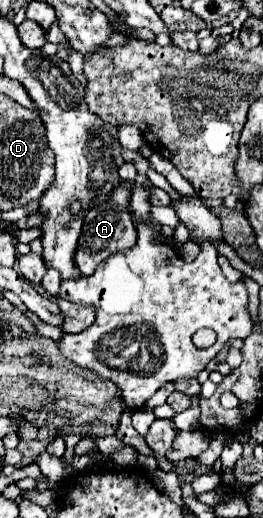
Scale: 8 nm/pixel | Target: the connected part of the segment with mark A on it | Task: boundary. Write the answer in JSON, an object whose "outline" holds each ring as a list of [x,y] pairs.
{"outline":[[[130,180],[126,182],[126,186],[118,186],[112,192],[112,196],[108,198],[108,204],[102,204],[100,208],[92,208],[92,212],[86,214],[82,234],[78,238],[76,254],[74,254],[74,262],[80,270],[80,276],[92,276],[96,266],[100,262],[104,262],[108,256],[112,256],[116,252],[122,252],[122,250],[128,250],[136,244],[136,228],[132,226],[130,214],[128,214],[130,186],[132,186]]]}

